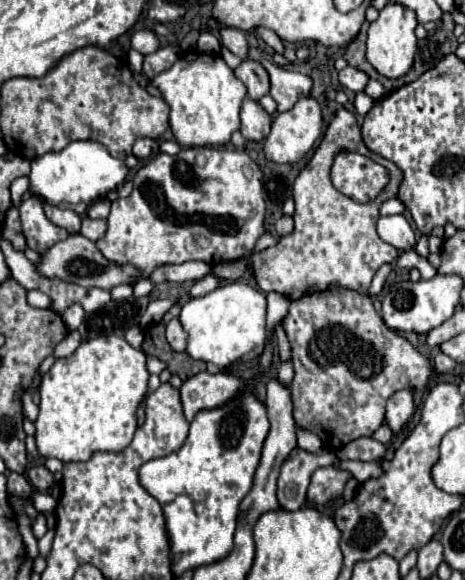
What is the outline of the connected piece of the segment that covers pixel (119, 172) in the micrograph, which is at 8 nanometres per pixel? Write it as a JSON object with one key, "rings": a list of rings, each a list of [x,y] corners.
{"rings":[[[79,140],[67,144],[61,152],[49,152],[31,160],[31,194],[59,208],[71,208],[73,212],[83,214],[95,200],[123,184],[127,172],[129,168],[125,162],[111,156],[103,144]]]}

